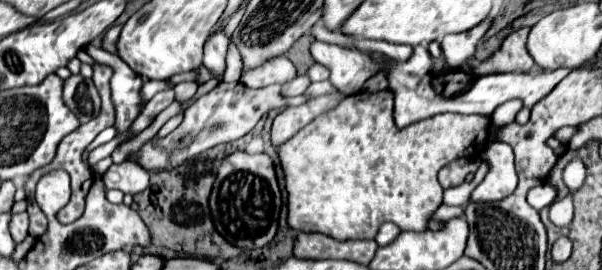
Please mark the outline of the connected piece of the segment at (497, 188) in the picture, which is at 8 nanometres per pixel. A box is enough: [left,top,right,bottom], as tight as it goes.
[470,142,516,202]

